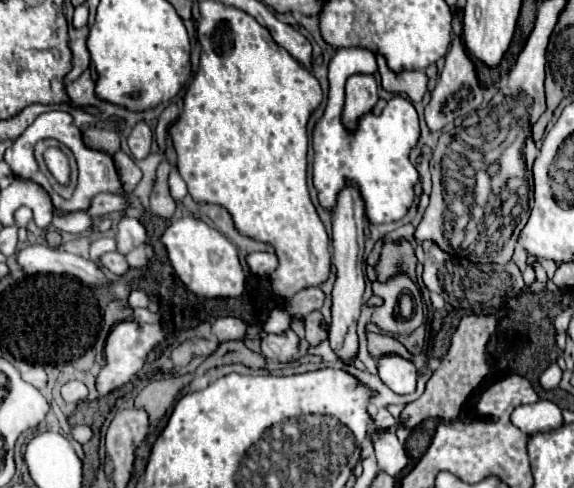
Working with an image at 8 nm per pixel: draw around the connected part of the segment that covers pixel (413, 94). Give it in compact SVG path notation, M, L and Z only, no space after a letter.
M378 54L378 70L382 74L382 86L392 94L404 94L412 102L420 102L424 92L428 90L428 76L420 70L404 70L394 74L386 66L386 58Z

